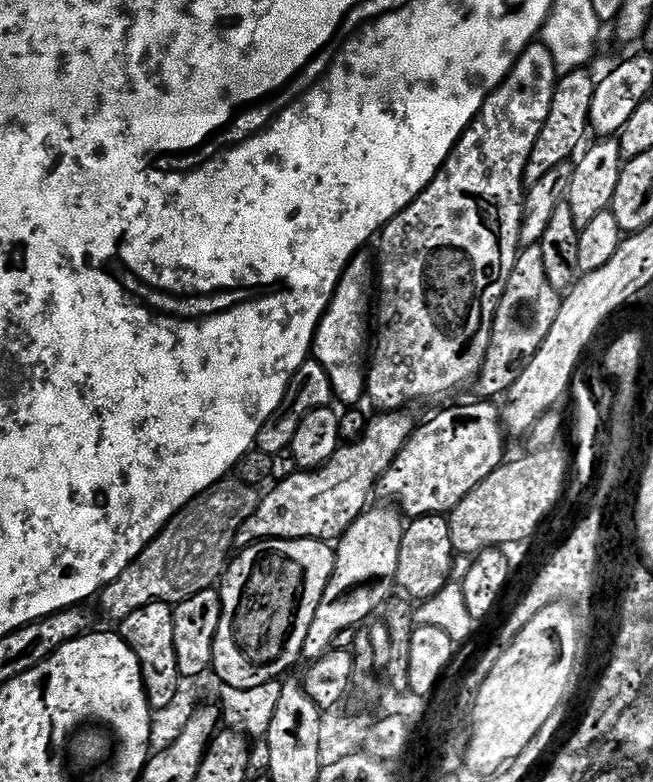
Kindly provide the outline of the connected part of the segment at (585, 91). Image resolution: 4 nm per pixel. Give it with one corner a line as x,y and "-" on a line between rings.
587,69
574,70
566,76
559,77
556,83
554,98
551,102
550,114
547,116
546,122
543,124
539,136
531,143
532,150
527,153
527,166
524,171
525,185
531,186
534,182
538,181
540,177
544,176
554,166
565,163
565,160
571,159
570,157
574,150
583,142
586,132
590,130
590,106
593,105
593,96
596,93
596,80
593,79
588,73

